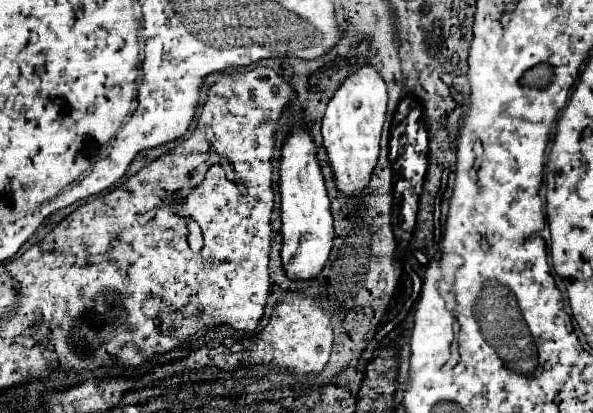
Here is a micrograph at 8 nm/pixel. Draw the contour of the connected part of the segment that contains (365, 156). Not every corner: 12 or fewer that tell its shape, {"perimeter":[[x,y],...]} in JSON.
{"perimeter":[[359,64],[323,116],[323,144],[345,196],[377,164],[387,86]]}

